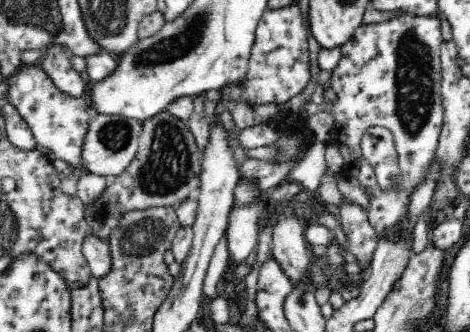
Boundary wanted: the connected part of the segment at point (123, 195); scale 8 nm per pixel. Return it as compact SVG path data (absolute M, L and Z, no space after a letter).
M163 110L142 122L133 162L121 174L114 176L114 181L105 186L91 204L83 202L85 221L95 236L107 239L126 212L157 207L173 207L176 210L182 202L195 195L200 186L200 172L197 142L188 122Z

